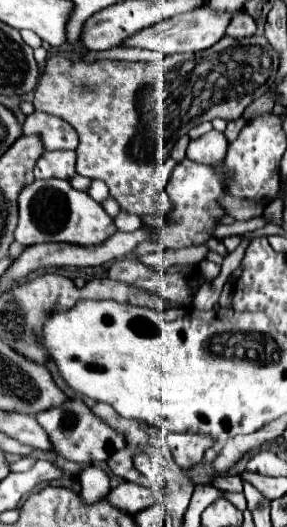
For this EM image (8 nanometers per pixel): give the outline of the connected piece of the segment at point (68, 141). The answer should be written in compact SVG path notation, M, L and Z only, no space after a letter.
M34 111L32 115L28 115L24 123L24 133L38 133L44 141L46 151L78 147L78 133L74 131L74 127L50 113Z

